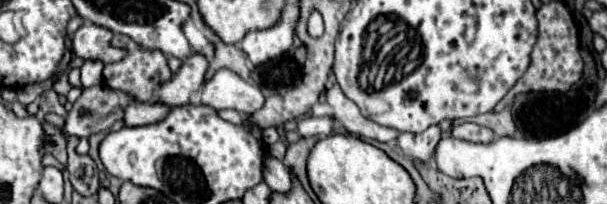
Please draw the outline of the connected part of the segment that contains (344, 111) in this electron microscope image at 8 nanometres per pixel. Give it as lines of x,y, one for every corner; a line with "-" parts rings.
338,84
332,90
328,90
328,104
334,110
334,118
350,134
356,134
356,136
368,138
368,140
378,140
378,142
394,142
400,136
398,130
392,130
388,126
382,126
382,124
376,124
376,122
364,118
360,114
360,108
344,96
344,92
340,90

